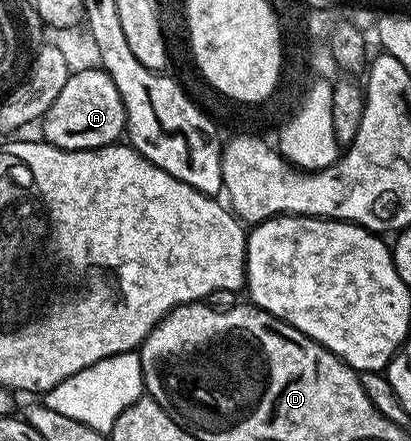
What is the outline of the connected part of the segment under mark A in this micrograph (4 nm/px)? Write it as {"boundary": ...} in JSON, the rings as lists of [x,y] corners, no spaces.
{"boundary":[[[103,67],[71,72],[66,87],[58,94],[54,105],[42,118],[44,125],[43,140],[48,144],[77,153],[83,149],[101,149],[115,145],[125,136],[128,113],[124,110],[122,95],[114,87],[114,79]]]}

